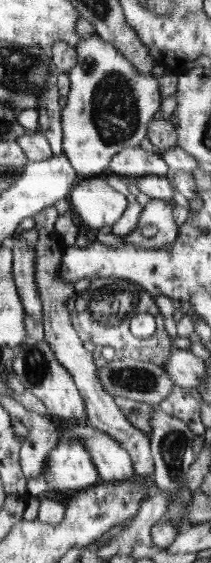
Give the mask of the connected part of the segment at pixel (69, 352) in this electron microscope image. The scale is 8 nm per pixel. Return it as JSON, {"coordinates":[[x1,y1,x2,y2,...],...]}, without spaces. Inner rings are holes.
{"coordinates":[[50,206,34,216,35,229,39,236,37,245,34,247,35,252,35,283,37,283,37,292,43,304,43,322,44,340,48,342,51,350,57,356,57,360,67,372,76,388,83,397,86,406,87,424,108,434,113,440,117,441,133,463,134,474,139,478,147,478,153,480,154,460,150,449,149,434,145,434,142,430,135,428,121,409,116,405,114,398,101,386,99,378,97,378,97,366,95,366,92,352,87,351,83,347,83,342,79,339,77,332,71,325,71,314,67,309,67,301,76,295,74,283,67,283,59,277,59,268,63,262,63,254,67,252,67,244,65,240,55,232,55,222,60,214,54,206]]}

